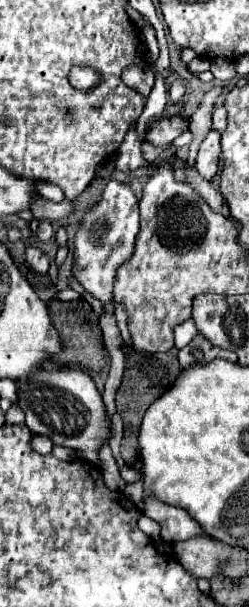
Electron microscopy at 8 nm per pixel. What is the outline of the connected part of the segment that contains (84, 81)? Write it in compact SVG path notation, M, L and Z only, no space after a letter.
M76 67L70 75L70 83L74 89L90 89L94 83L98 83L98 75L90 67Z

